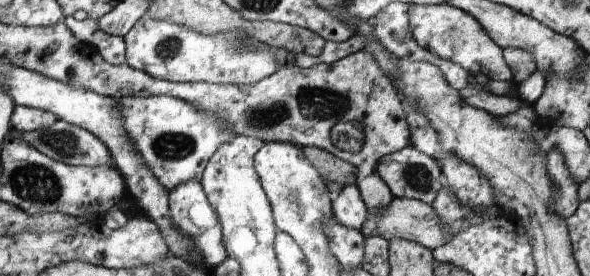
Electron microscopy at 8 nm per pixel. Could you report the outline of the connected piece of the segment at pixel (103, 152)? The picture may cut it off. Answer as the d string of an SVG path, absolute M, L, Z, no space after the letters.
M57 119L53 125L46 129L23 132L22 138L37 151L58 162L67 162L71 165L82 166L113 166L113 155L110 148L106 146L95 134L79 127L77 124L67 123L67 120Z

